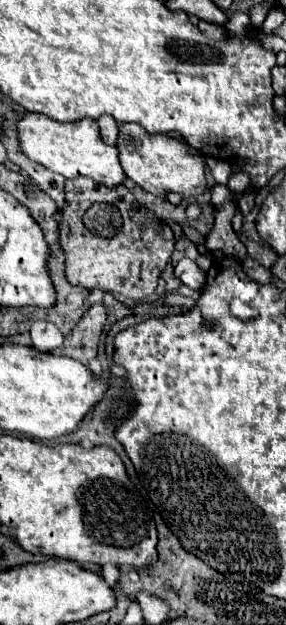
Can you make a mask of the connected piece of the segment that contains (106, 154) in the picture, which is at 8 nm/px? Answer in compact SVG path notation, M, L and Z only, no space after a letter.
M23 112L19 118L19 144L21 150L35 162L41 162L45 168L65 176L89 176L95 182L105 186L121 186L127 180L127 174L119 162L119 150L115 146L107 146L101 140L99 126L93 118L83 118L79 122L57 122L43 114Z

